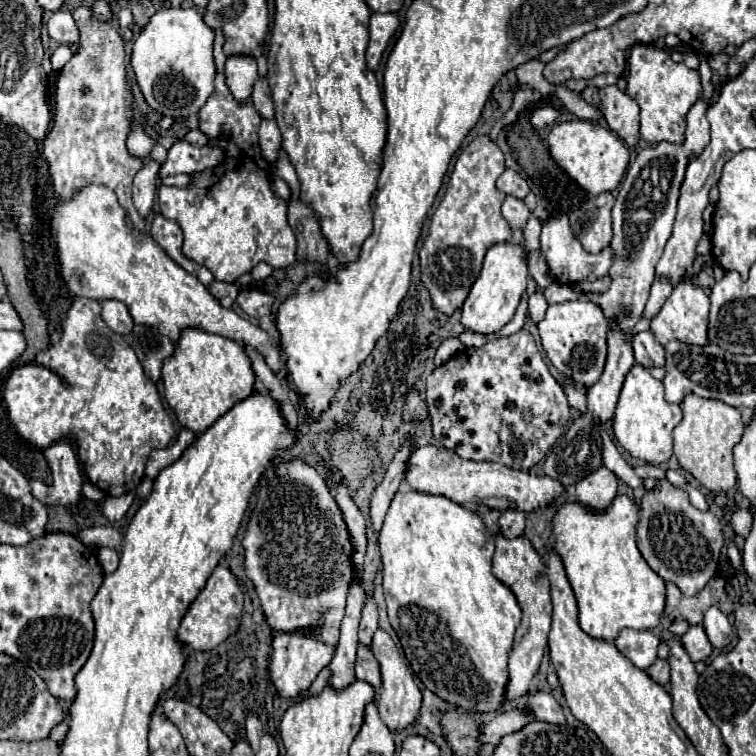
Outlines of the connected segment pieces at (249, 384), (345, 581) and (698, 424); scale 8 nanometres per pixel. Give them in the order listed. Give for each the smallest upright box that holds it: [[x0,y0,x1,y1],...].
[[162,329,258,435],[242,457,354,647],[674,395,744,493]]

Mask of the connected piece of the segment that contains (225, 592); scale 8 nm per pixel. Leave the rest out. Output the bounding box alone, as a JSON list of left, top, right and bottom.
[178,565,242,649]

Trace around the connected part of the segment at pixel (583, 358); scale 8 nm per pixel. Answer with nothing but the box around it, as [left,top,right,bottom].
[538,301,606,387]

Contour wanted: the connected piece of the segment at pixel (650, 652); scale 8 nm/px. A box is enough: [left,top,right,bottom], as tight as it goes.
[614,629,658,669]

